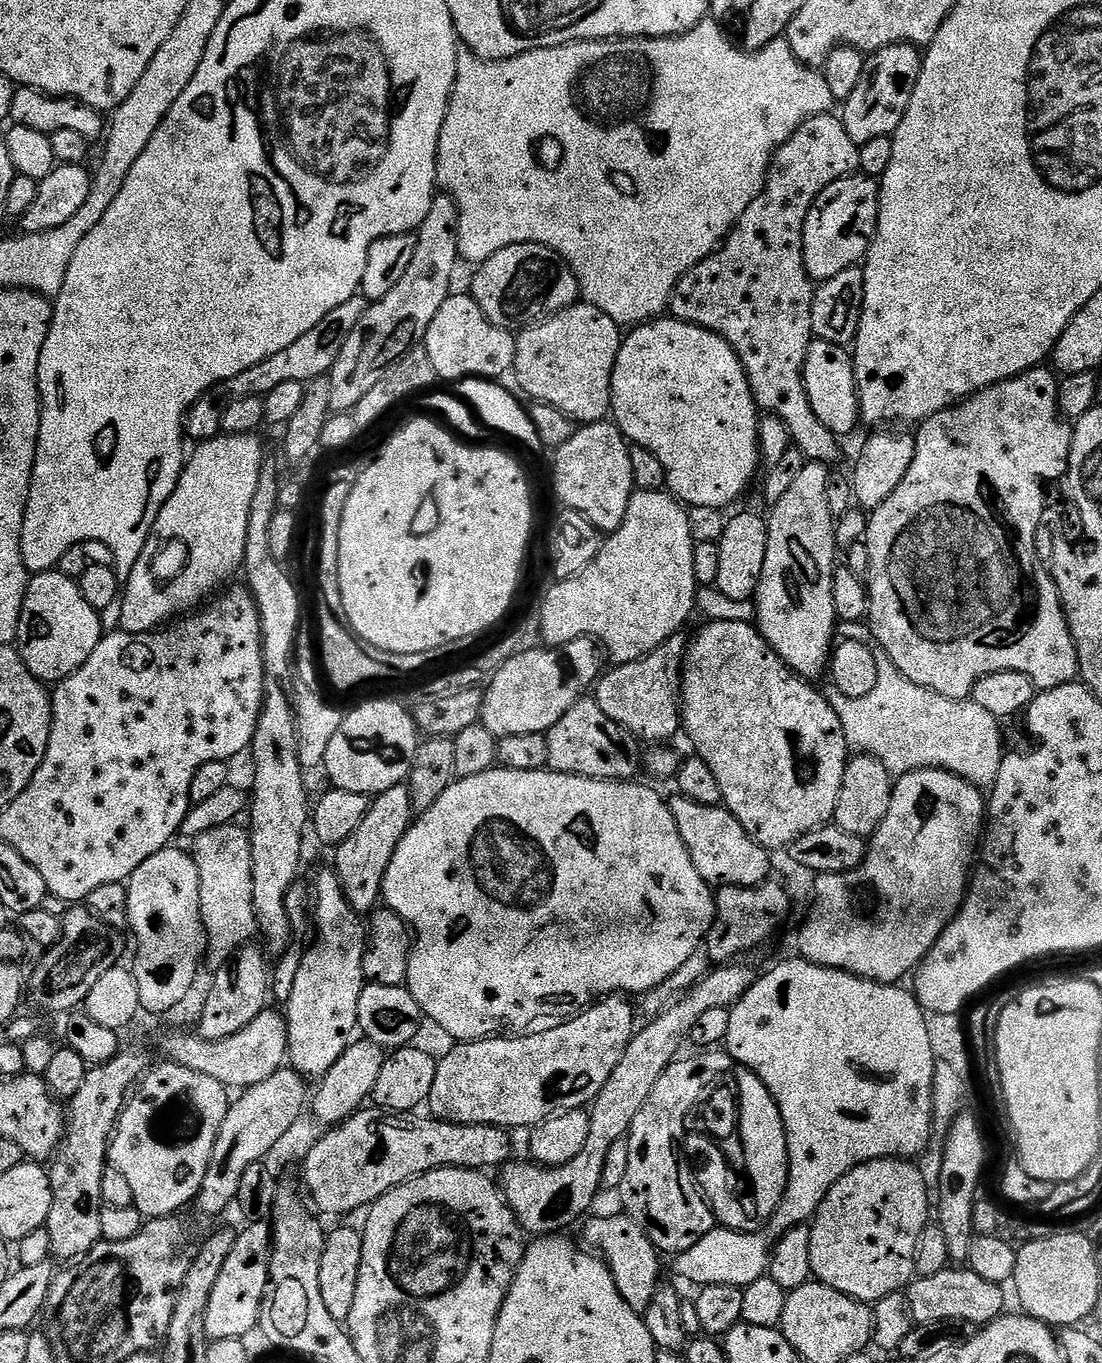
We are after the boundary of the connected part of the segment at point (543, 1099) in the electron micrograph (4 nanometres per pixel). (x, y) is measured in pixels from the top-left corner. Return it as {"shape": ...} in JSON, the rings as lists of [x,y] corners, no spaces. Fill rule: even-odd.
{"shape":[[[613,994],[601,999],[599,1002],[593,1003],[591,1006],[585,1008],[583,1012],[565,1019],[563,1022],[553,1023],[556,1025],[553,1028],[546,1029],[545,1032],[532,1030],[527,1034],[501,1034],[487,1040],[470,1040],[453,1043],[451,1045],[453,1048],[444,1057],[442,1055],[439,1057],[436,1073],[434,1074],[434,1086],[430,1086],[430,1094],[426,1101],[426,1108],[429,1108],[427,1111],[435,1119],[445,1120],[451,1124],[492,1124],[495,1128],[506,1128],[509,1130],[525,1128],[525,1130],[531,1130],[537,1124],[541,1124],[543,1120],[549,1120],[552,1116],[559,1116],[562,1112],[587,1109],[602,1090],[602,1086],[606,1086],[606,1078],[610,1078],[610,1074],[614,1074],[614,1066],[618,1066],[618,1062],[622,1058],[626,1046],[632,1041],[634,1035],[634,1027],[632,1028],[632,1008],[624,1000],[627,999],[623,995]]]}

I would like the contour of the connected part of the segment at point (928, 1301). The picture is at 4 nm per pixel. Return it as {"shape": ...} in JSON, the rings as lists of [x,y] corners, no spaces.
{"shape":[[[949,1266],[943,1268],[938,1274],[913,1279],[906,1289],[906,1295],[910,1302],[913,1325],[939,1324],[944,1326],[947,1325],[947,1320],[961,1320],[964,1324],[983,1326],[1000,1319],[1005,1311],[1004,1291],[1001,1285],[986,1282],[986,1278],[974,1274],[967,1266]]]}

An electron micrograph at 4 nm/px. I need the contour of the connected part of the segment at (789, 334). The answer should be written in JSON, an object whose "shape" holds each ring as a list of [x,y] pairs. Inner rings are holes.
{"shape":[[[839,115],[815,116],[806,122],[802,122],[802,126],[798,126],[798,130],[794,130],[794,134],[789,136],[780,149],[772,155],[772,164],[768,167],[768,177],[764,183],[762,194],[758,194],[758,198],[754,198],[754,202],[750,202],[750,206],[746,206],[746,214],[742,214],[742,218],[738,218],[738,222],[733,226],[732,231],[728,233],[724,243],[715,252],[711,252],[702,262],[698,262],[698,266],[694,266],[694,270],[687,272],[672,292],[671,315],[675,319],[684,320],[694,326],[702,326],[706,330],[718,334],[731,346],[734,354],[738,354],[738,358],[746,370],[746,378],[750,382],[750,390],[756,399],[756,407],[760,409],[761,413],[782,418],[782,422],[786,424],[786,430],[790,430],[793,445],[798,450],[802,450],[805,461],[808,462],[832,462],[832,459],[840,452],[841,441],[833,432],[826,430],[826,426],[822,426],[822,422],[818,422],[818,414],[814,414],[814,410],[810,406],[810,398],[806,398],[804,363],[806,362],[808,347],[810,347],[814,339],[812,334],[814,282],[808,277],[806,262],[804,261],[804,227],[806,226],[806,218],[810,214],[818,194],[822,194],[822,190],[826,190],[826,186],[853,175],[859,167],[860,145],[852,141],[850,134],[846,134],[846,126]]]}

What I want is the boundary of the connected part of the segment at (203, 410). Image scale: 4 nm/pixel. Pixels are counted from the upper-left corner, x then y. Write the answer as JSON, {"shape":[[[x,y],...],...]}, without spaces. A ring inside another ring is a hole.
{"shape":[[[357,294],[350,298],[350,302],[342,302],[342,306],[337,306],[314,326],[307,334],[302,334],[294,346],[286,346],[286,350],[273,354],[271,358],[266,358],[266,362],[258,362],[258,366],[250,366],[250,370],[242,370],[234,379],[227,384],[218,384],[215,389],[207,393],[206,399],[196,401],[190,415],[186,420],[186,432],[189,437],[192,436],[196,442],[210,440],[214,436],[221,435],[220,423],[224,406],[228,403],[231,395],[235,398],[246,398],[247,396],[259,396],[263,398],[274,390],[274,386],[282,386],[282,382],[298,382],[307,384],[309,380],[319,376],[328,376],[332,371],[334,362],[338,362],[338,354],[342,354],[342,346],[346,346],[346,338],[350,338],[350,330],[358,326],[358,318],[367,310],[369,301],[365,300],[363,295]]]}

